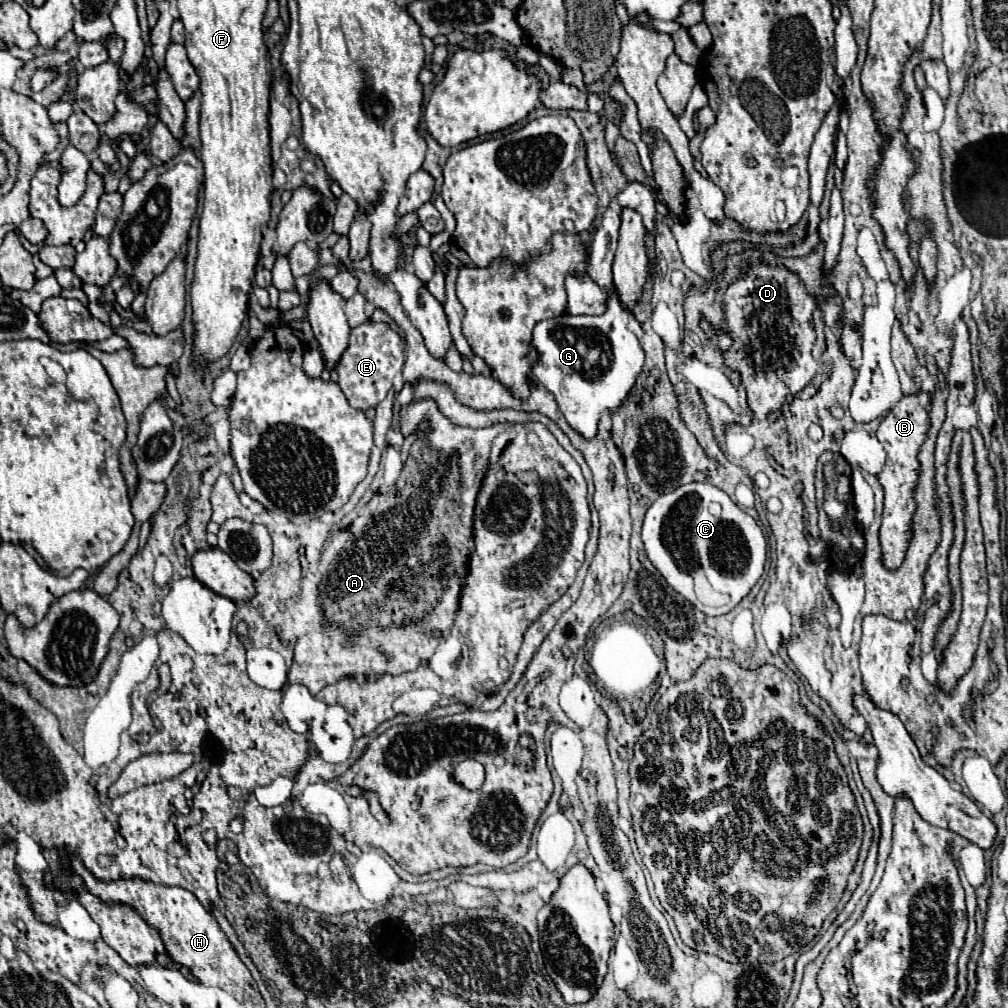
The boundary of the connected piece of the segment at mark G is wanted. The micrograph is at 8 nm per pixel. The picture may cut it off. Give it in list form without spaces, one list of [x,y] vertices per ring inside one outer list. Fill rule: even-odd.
[[[614,292],[602,316],[558,316],[542,320],[534,328],[532,344],[542,354],[534,368],[534,378],[548,392],[554,394],[556,404],[564,414],[564,418],[568,420],[568,424],[572,426],[572,430],[576,430],[586,440],[592,440],[598,434],[598,422],[604,412],[614,414],[630,400],[630,396],[634,394],[634,384],[642,374],[644,350],[638,338],[634,336],[630,324],[632,324],[632,314],[620,304],[618,294]]]

